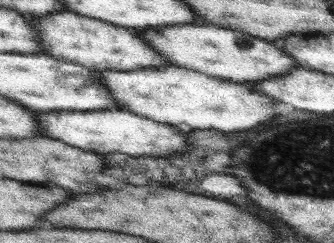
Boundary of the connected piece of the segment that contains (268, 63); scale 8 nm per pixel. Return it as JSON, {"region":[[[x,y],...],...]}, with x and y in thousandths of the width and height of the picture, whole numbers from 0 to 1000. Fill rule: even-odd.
{"region":[[[629,95],[473,107],[419,119],[416,132],[419,152],[503,235],[506,267],[599,288],[602,300],[635,305],[653,321],[778,337],[850,313],[895,276],[886,243],[844,193],[826,189],[823,173]]]}

